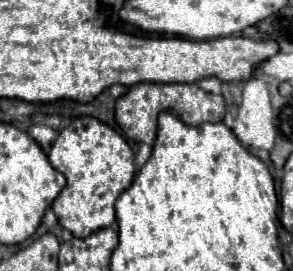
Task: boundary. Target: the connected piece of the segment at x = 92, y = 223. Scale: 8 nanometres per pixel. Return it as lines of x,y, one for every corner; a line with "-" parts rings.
81,116
59,132
51,146
49,162
67,178
67,186
51,206
59,224
77,238
87,238
99,228
109,228
115,222
113,204
131,186
135,176
134,153
126,139
113,128

